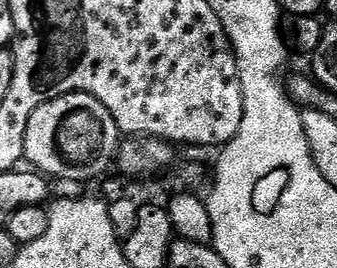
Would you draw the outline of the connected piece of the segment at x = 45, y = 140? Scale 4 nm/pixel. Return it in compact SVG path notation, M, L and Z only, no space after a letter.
M68 93L40 105L26 122L24 133L25 162L33 170L49 177L51 180L63 179L66 183L90 183L101 175L106 175L115 166L120 146L120 132L112 113L88 93Z

